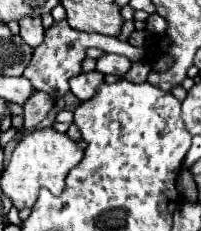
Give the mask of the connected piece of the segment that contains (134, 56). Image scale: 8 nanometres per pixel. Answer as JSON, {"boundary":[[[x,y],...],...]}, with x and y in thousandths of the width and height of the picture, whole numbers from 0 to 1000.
{"boundary":[[[269,95],[259,121],[239,121],[229,147],[219,147],[219,182],[169,216],[159,260],[129,286],[129,303],[119,303],[119,329],[159,355],[159,372],[179,390],[209,390],[209,398],[229,398],[249,416],[299,424],[299,416],[318,416],[348,390],[338,381],[338,346],[408,312],[398,277],[408,277],[408,260],[428,242],[418,216],[443,203],[507,208],[517,225],[607,234],[607,242],[627,242],[647,260],[706,260],[716,234],[726,234],[716,208],[667,208],[637,182],[597,182],[567,156],[507,156],[507,147],[478,147],[478,139],[468,147],[428,147],[428,139],[388,139],[388,130],[348,121],[338,95]]]}

